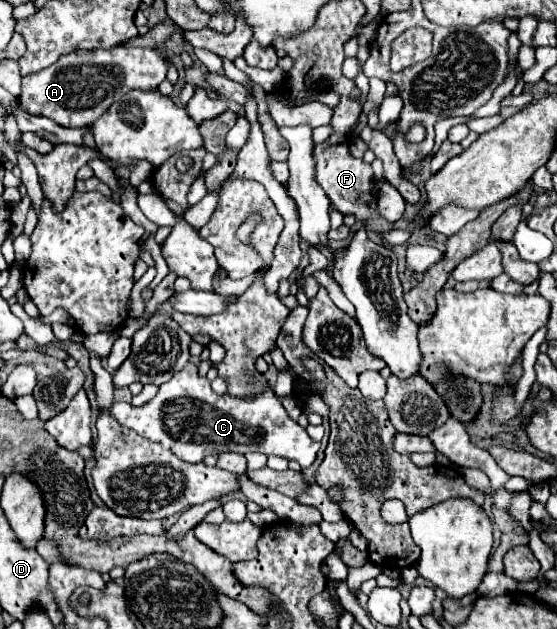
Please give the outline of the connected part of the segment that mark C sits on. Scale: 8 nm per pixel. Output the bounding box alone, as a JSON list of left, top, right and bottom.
[112,363,320,469]

